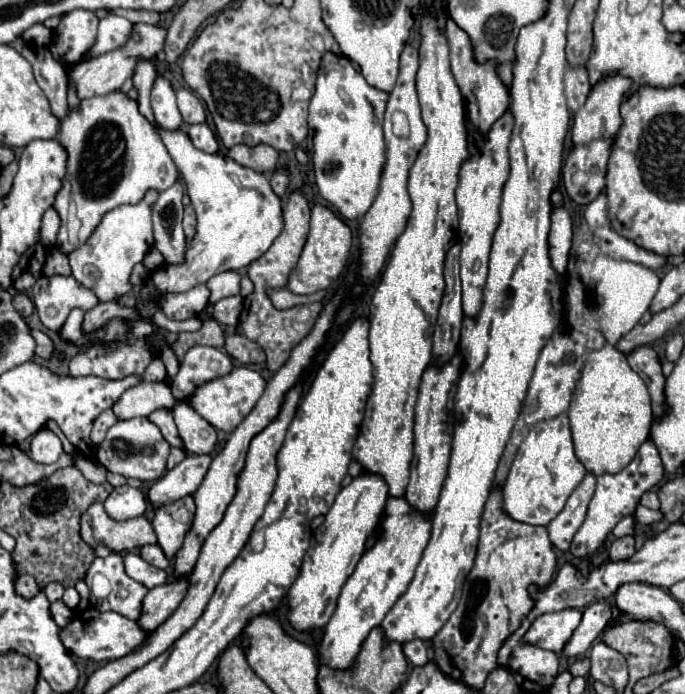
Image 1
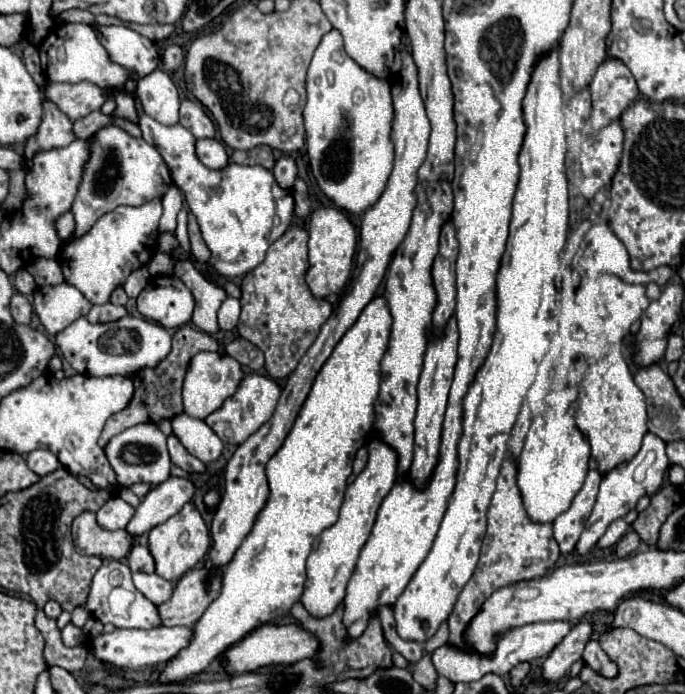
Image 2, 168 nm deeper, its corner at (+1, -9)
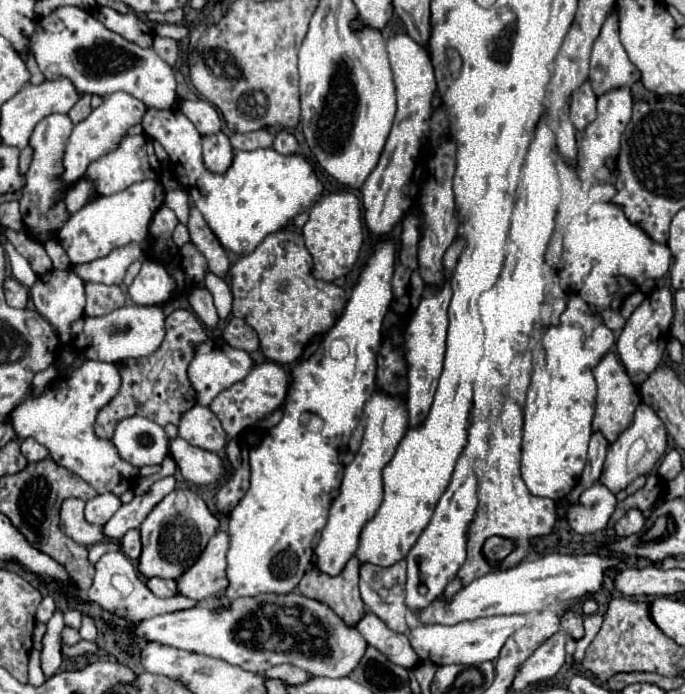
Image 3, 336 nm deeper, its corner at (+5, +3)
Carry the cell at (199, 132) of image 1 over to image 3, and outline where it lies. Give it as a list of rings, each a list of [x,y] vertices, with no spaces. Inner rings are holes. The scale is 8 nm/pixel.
[[[224,132],[204,136],[202,148],[204,148],[204,166],[210,172],[222,174],[230,168],[232,158],[234,158],[234,148],[232,148],[232,144]]]

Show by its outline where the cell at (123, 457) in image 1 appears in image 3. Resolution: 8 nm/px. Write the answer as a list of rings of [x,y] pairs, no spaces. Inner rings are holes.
[[[142,416],[122,420],[116,426],[112,442],[120,456],[138,468],[162,464],[168,454],[168,436],[164,428]]]

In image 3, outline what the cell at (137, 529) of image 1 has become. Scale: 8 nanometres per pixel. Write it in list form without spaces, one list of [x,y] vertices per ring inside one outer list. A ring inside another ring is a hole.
[[[66,498],[60,508],[60,528],[68,538],[82,546],[92,546],[104,540],[102,526],[94,526],[84,518],[84,502],[78,498]]]

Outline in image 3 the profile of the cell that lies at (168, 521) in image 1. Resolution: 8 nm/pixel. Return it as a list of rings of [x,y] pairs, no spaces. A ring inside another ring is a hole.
[[[174,490],[164,496],[162,502],[140,524],[142,554],[138,558],[140,574],[148,578],[172,578],[178,580],[186,568],[190,568],[204,552],[208,540],[218,530],[218,518],[208,510],[206,502],[192,490]]]

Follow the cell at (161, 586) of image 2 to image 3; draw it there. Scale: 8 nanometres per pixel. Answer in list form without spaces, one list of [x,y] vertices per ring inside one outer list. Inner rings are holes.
[[[150,578],[146,580],[146,586],[158,596],[158,598],[170,598],[178,594],[178,586],[174,580],[164,580],[164,578]]]

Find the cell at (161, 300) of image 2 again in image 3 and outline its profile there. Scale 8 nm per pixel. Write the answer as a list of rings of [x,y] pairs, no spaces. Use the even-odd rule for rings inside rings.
[[[146,260],[142,264],[142,270],[130,284],[128,294],[134,304],[156,306],[170,302],[174,298],[174,288],[176,282],[166,272],[166,268],[158,260]]]

